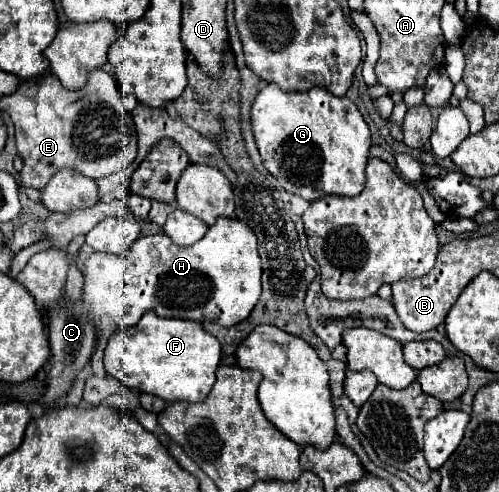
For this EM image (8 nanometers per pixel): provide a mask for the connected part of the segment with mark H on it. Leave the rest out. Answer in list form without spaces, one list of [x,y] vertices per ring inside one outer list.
[[[217,218],[215,226],[207,230],[205,238],[191,246],[177,246],[169,240],[167,234],[151,234],[133,242],[125,256],[91,252],[83,260],[81,274],[85,278],[83,302],[89,306],[87,318],[91,322],[107,318],[121,330],[135,326],[147,310],[155,310],[155,314],[163,318],[183,318],[197,322],[211,320],[221,326],[233,326],[251,314],[261,294],[261,258],[257,252],[255,232],[245,222],[235,218]]]

